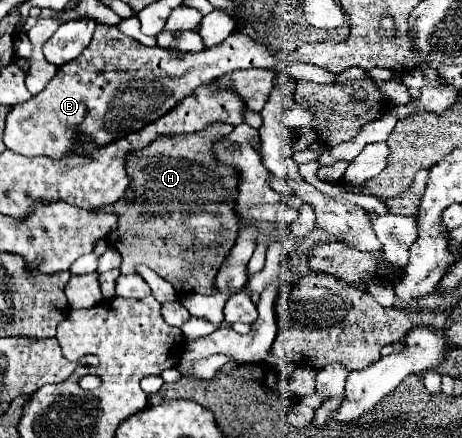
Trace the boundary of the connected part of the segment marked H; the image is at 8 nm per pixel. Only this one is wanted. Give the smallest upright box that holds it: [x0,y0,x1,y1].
[104,124,240,296]

